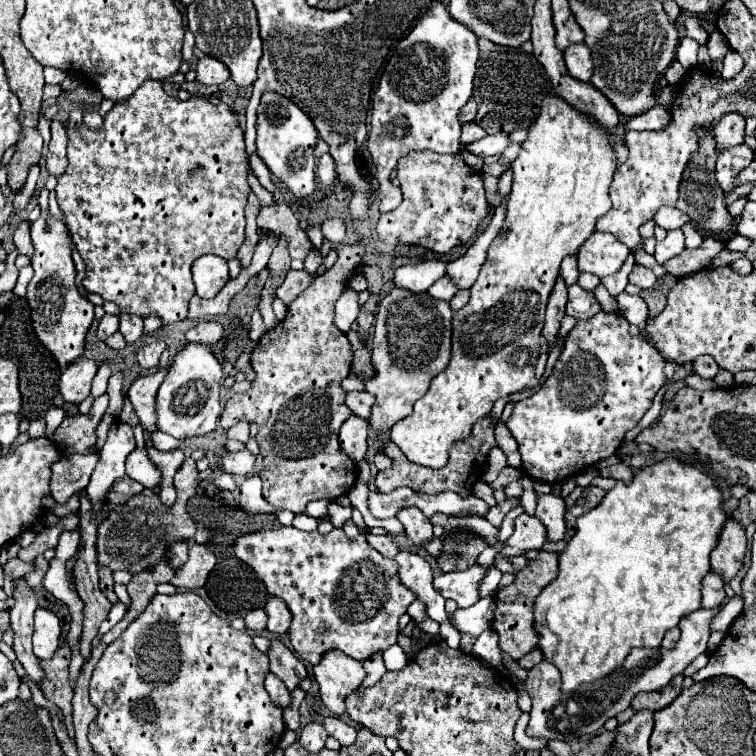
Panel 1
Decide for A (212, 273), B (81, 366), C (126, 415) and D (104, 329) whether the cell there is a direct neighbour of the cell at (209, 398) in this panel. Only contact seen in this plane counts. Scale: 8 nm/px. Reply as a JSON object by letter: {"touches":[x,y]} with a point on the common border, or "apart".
{"A":"apart","B":"apart","C":"apart","D":"apart"}

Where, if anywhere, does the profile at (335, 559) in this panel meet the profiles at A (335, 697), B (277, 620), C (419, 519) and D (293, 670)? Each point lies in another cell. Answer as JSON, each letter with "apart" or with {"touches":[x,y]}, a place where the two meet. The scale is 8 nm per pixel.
{"A":{"touches":[339,651]},"B":{"touches":[287,607]},"C":"apart","D":{"touches":[298,655]}}

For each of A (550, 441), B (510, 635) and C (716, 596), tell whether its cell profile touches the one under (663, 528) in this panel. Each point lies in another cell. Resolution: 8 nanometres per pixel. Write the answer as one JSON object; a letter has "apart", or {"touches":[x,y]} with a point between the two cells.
{"A":"apart","B":{"touches":[535,600]},"C":{"touches":[701,587]}}

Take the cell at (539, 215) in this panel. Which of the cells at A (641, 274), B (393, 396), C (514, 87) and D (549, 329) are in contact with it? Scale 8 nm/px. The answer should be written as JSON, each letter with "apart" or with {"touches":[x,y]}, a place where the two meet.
{"A":"apart","B":{"touches":[432,379]},"C":{"touches":[540,110]},"D":{"touches":[547,302]}}

